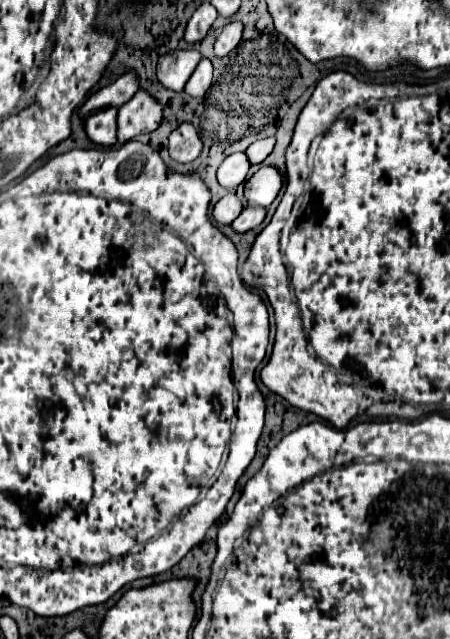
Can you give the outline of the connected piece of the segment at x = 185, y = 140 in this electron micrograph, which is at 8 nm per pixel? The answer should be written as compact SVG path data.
M182 123L176 131L172 131L168 151L170 151L170 157L178 163L194 161L202 151L202 141L198 131L190 123Z

